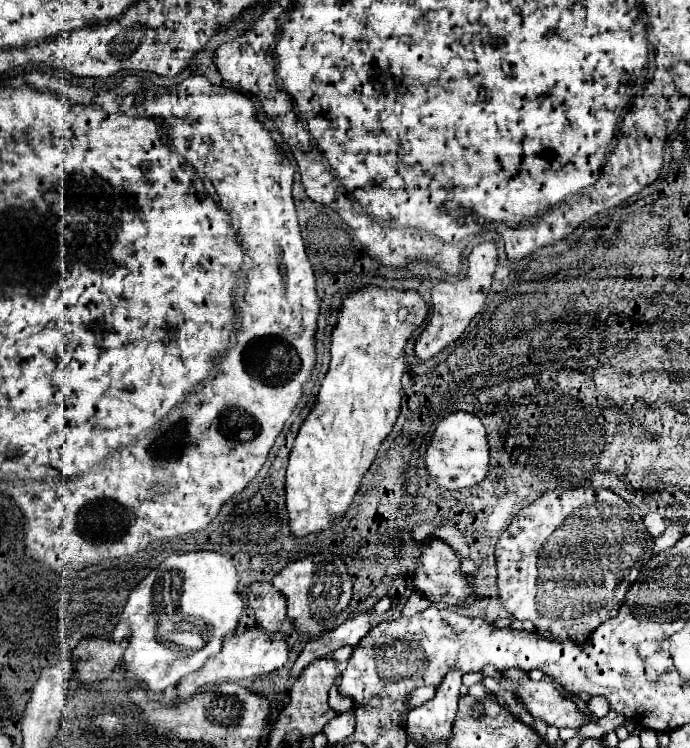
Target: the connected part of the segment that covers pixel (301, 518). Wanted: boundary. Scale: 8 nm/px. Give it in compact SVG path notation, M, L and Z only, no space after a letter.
M364 288L346 296L342 310L338 312L338 324L332 332L332 360L328 374L318 392L316 406L300 426L290 452L286 470L286 510L290 534L304 538L312 532L322 532L332 528L350 508L364 474L376 458L376 452L384 438L392 432L396 418L400 414L402 384L400 378L406 370L404 346L408 338L424 324L428 318L426 302L418 292Z

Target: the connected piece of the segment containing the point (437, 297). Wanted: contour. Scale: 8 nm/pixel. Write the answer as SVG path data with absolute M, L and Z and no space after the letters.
M484 242L470 252L466 278L452 280L452 282L436 282L432 286L432 314L426 320L422 334L418 336L416 352L414 352L418 362L432 358L442 348L446 348L448 344L452 344L454 340L460 338L460 334L466 330L470 320L484 306L484 300L486 300L486 294L490 290L490 282L492 282L494 272L496 272L496 246L494 246L494 242Z

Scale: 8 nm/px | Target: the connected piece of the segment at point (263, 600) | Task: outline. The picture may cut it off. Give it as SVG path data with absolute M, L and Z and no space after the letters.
M254 584L248 590L248 602L256 612L258 628L264 632L280 632L286 620L286 598L272 584Z

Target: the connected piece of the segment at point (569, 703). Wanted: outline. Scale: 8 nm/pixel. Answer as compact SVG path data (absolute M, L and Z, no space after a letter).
M504 670L502 676L508 680L516 680L520 684L516 694L534 718L542 718L556 728L576 730L590 722L590 716L582 712L574 700L558 692L558 688L552 682L534 682L528 678L524 670Z

